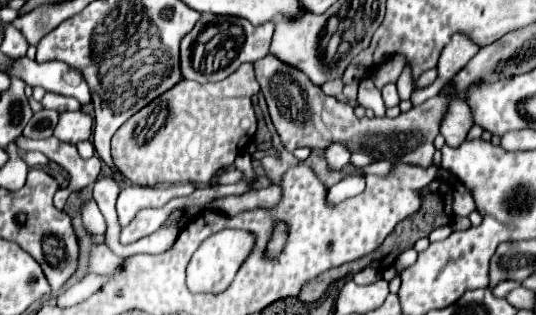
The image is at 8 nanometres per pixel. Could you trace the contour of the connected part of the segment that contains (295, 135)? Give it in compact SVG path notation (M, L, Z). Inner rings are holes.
M272 55L254 63L260 89L266 97L268 111L272 123L282 139L282 145L288 151L308 147L316 151L326 151L332 143L342 143L352 153L364 153L376 161L390 161L390 163L410 163L418 167L432 167L434 161L434 147L432 141L438 135L440 121L446 113L448 99L436 95L426 103L412 107L408 113L400 113L396 119L358 119L354 115L354 107L350 103L338 101L336 97L324 95L320 87L310 83L302 71L294 71L294 67L286 67L278 63Z

